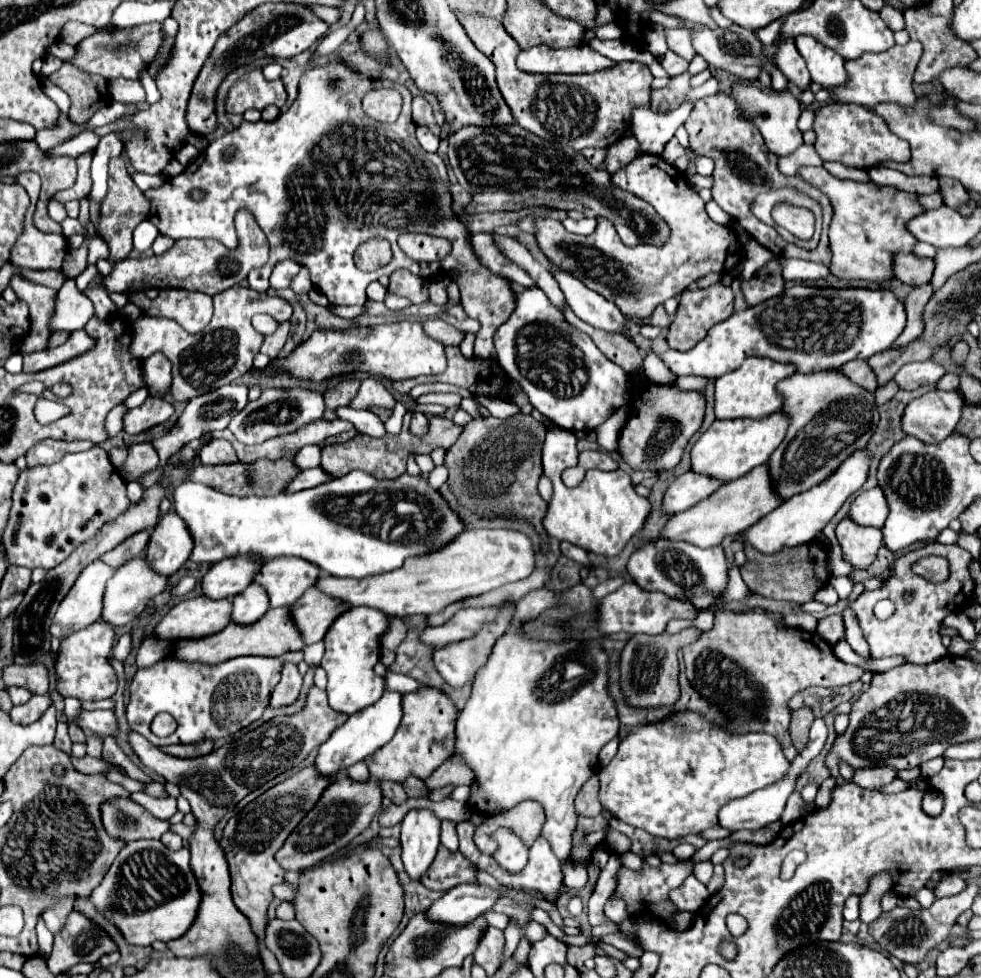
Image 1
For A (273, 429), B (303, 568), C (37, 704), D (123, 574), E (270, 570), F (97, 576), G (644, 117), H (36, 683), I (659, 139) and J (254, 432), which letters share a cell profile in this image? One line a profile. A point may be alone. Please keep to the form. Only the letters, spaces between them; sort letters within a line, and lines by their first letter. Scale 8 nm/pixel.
A J
B E
C
D
F
G I
H

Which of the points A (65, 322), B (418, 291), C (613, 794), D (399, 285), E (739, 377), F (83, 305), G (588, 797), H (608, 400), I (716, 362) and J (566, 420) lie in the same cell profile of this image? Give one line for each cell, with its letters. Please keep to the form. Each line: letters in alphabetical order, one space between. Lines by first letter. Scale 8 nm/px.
A F
B D
C
E
G
H J
I

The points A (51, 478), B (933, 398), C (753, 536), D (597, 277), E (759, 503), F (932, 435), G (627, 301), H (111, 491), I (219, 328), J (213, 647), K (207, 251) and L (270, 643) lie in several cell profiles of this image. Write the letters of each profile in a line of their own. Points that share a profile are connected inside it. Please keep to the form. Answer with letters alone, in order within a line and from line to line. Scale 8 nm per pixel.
A H
B F
C
D G
E
I
J L
K

